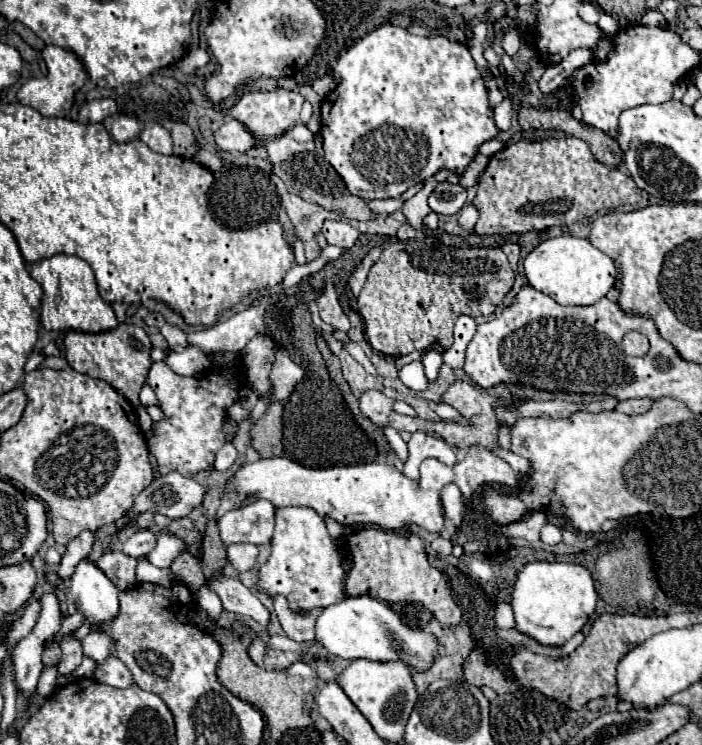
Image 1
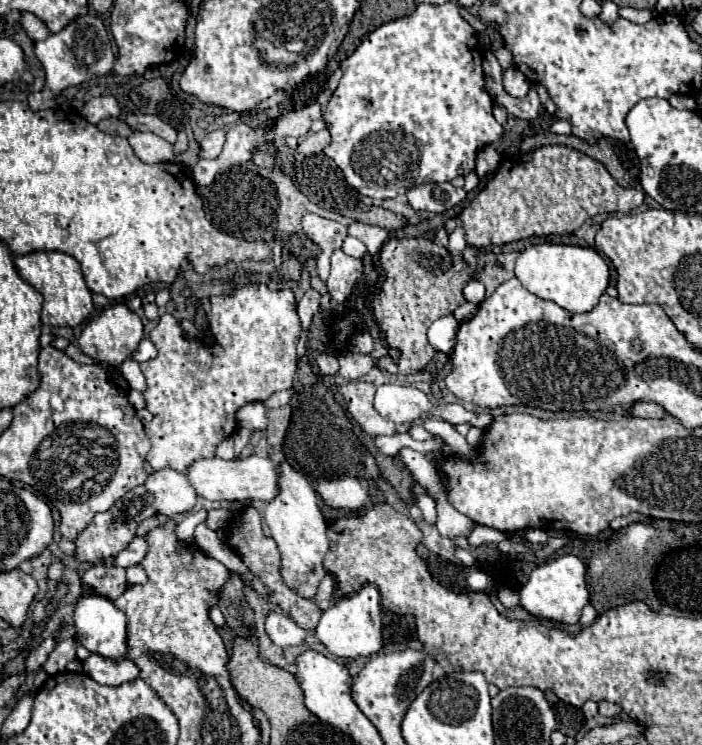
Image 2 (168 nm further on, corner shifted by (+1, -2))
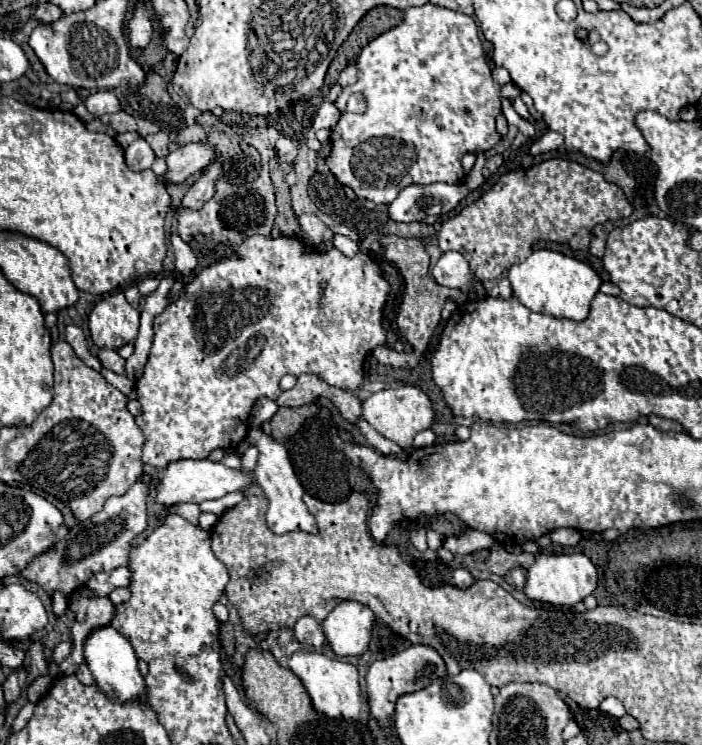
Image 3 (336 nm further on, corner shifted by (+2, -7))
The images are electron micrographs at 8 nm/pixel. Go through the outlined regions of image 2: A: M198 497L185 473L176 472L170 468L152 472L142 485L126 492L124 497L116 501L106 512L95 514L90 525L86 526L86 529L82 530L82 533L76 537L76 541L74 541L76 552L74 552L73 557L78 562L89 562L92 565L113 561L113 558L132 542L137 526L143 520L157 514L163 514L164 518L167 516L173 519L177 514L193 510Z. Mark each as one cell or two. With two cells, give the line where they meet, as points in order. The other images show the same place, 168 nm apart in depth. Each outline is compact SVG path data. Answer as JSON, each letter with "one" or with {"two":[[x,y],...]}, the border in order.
{"A":"one"}

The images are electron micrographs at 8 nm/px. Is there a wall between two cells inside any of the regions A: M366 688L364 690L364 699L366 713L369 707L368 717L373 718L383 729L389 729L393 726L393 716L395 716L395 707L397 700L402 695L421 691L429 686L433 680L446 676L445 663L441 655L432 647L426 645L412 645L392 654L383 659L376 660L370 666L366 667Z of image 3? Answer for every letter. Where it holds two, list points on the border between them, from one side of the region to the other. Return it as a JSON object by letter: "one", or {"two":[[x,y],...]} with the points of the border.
{"A":"one"}

